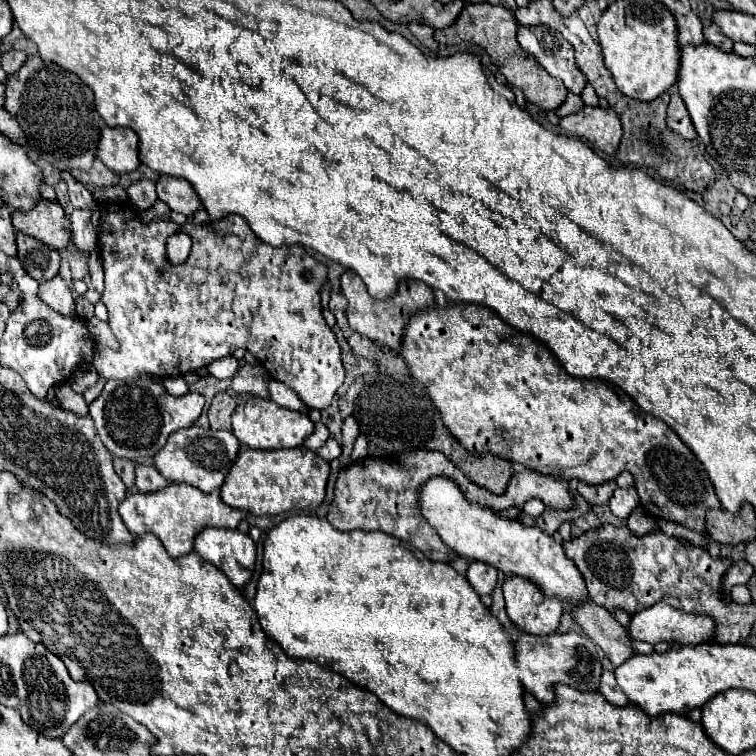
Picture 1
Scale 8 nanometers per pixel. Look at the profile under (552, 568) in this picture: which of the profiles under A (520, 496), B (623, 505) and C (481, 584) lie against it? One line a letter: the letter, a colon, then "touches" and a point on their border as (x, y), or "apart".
A: touches (478, 503)
B: apart
C: touches (487, 564)

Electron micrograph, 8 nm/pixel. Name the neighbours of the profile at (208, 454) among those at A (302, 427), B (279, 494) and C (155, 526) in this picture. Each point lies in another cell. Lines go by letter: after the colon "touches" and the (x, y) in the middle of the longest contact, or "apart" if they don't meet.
A: touches (236, 438)
B: touches (231, 468)
C: touches (192, 486)

